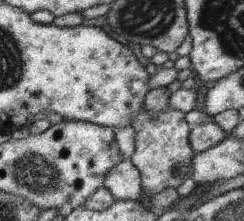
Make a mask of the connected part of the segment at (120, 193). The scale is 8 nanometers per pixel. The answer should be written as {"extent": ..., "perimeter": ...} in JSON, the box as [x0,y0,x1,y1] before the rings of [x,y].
{"extent":[103,158,144,201],"perimeter":[[[126,158],[106,173],[103,187],[118,201],[138,201],[144,194],[139,170]]]}

